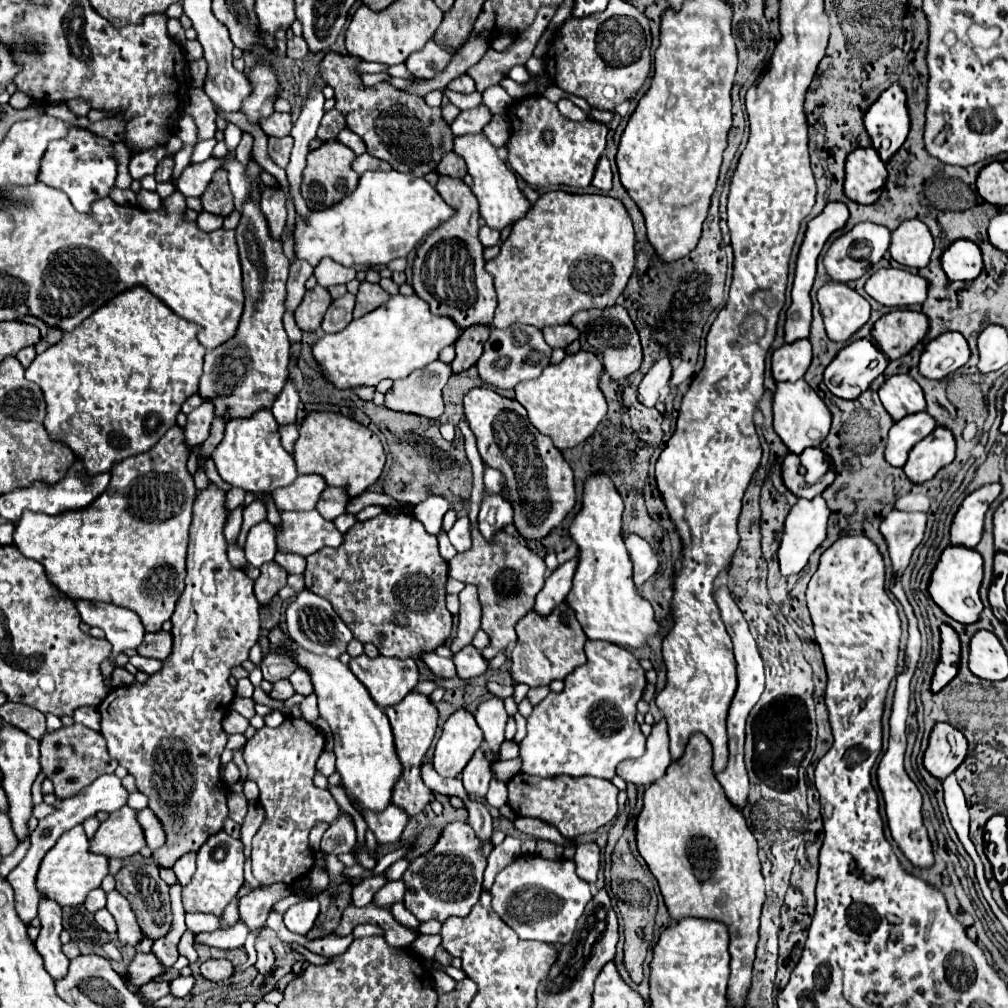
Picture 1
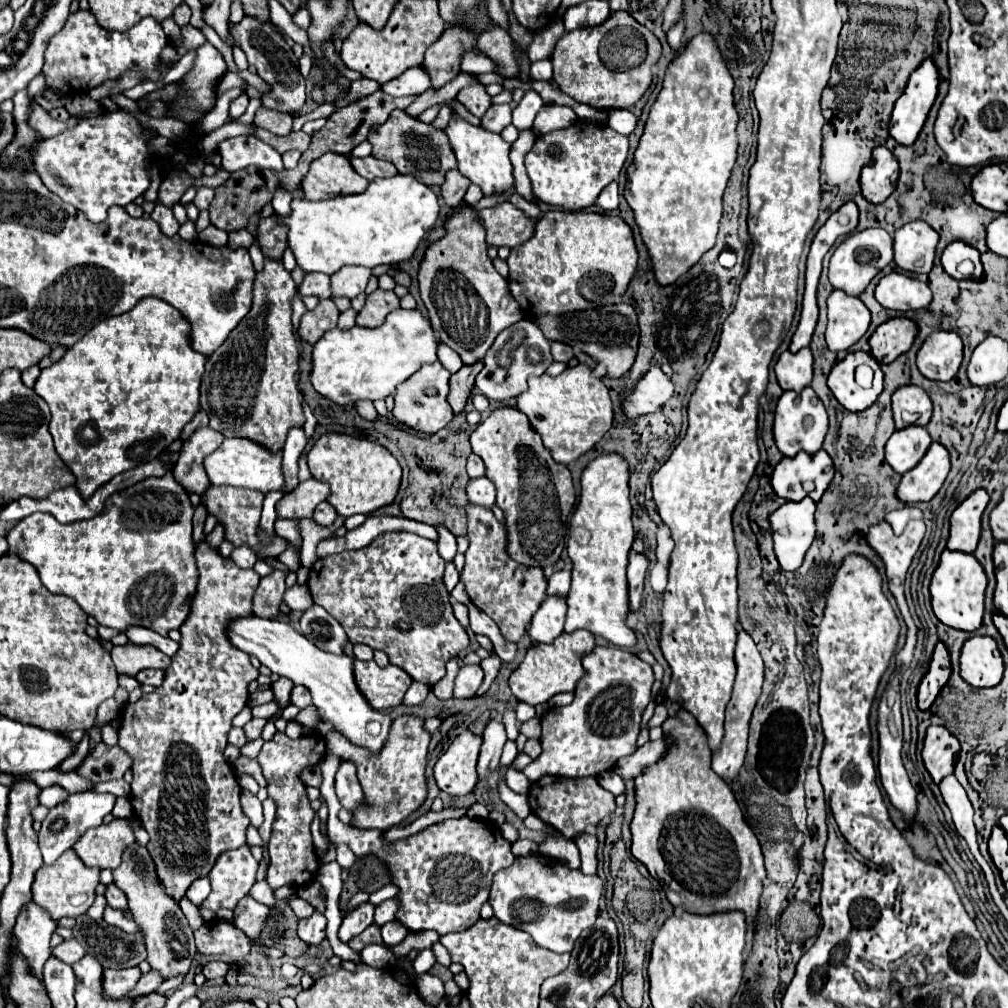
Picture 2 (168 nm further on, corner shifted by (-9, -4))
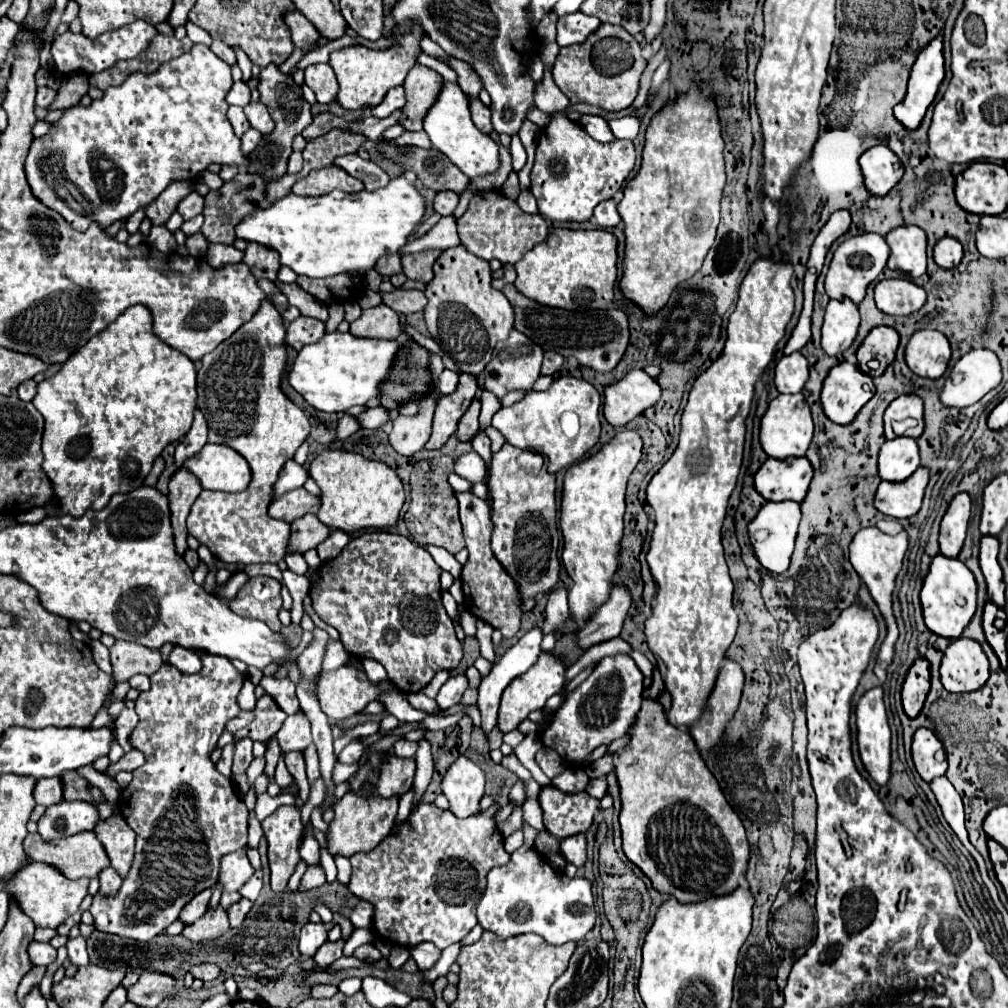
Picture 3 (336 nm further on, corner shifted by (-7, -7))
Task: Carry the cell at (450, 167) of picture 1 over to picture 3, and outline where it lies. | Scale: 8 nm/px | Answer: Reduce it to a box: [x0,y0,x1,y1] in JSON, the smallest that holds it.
[433,191,459,215]

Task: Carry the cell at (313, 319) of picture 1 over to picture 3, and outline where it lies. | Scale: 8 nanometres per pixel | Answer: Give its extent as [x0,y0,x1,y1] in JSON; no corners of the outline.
[287,317,325,349]

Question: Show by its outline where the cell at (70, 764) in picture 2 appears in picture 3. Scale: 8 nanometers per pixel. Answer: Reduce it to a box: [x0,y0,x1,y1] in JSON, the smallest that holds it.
[33,777,63,805]

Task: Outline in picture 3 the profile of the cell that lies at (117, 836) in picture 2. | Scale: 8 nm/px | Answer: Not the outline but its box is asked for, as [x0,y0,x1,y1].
[25,831,109,879]

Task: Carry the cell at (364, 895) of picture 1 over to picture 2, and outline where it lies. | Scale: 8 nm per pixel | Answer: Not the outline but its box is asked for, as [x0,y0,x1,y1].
[339,902,375,944]

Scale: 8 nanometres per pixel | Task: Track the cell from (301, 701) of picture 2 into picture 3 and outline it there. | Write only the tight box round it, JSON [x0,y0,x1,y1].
[259,677,299,715]

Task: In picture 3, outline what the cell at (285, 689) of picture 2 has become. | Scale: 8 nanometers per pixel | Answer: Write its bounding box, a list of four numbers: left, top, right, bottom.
[235,695,287,741]

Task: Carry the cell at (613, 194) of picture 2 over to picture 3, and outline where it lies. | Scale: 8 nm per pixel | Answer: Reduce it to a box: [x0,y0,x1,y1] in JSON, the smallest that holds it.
[593,199,621,229]

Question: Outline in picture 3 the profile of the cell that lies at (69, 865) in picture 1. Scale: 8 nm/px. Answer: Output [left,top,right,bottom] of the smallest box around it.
[7,863,89,927]

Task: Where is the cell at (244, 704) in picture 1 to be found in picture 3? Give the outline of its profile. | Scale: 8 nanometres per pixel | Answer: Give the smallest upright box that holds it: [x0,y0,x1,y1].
[233,739,253,777]

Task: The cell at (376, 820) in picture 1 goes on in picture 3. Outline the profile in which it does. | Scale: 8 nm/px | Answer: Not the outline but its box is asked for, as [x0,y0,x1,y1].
[339,743,365,765]

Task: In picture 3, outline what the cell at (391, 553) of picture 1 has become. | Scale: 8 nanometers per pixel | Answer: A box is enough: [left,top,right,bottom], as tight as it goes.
[309,531,463,693]

